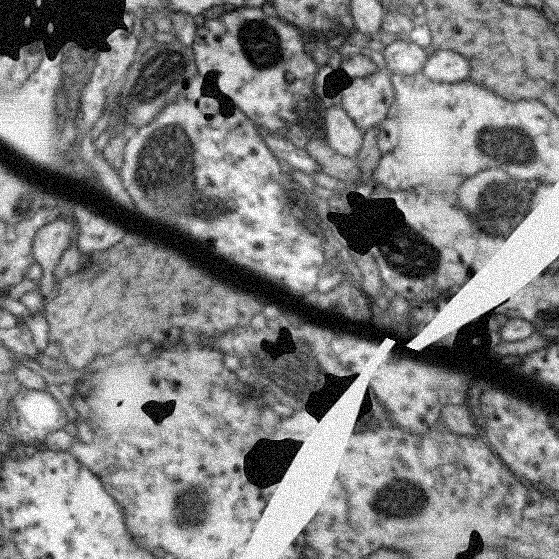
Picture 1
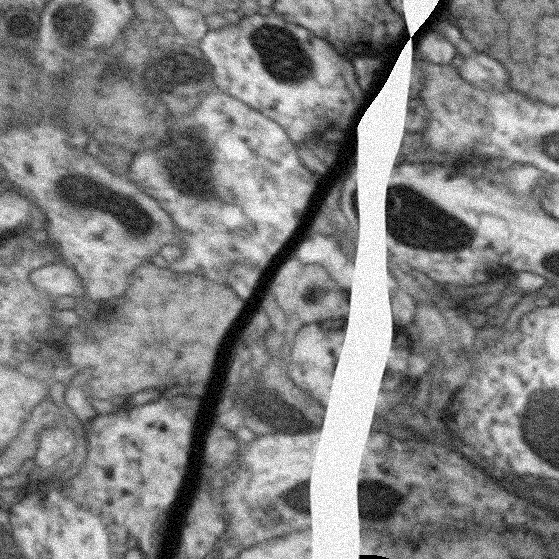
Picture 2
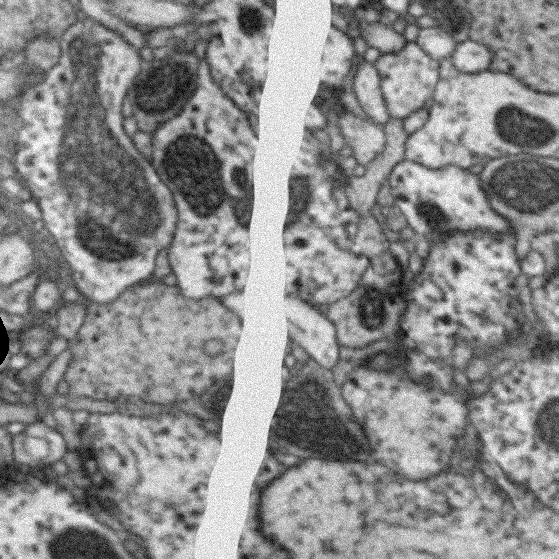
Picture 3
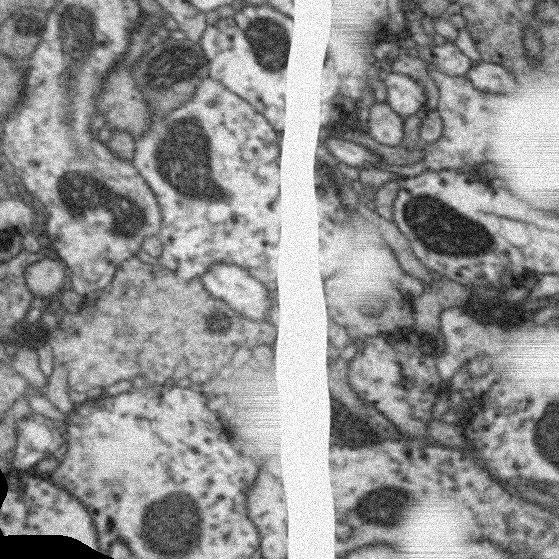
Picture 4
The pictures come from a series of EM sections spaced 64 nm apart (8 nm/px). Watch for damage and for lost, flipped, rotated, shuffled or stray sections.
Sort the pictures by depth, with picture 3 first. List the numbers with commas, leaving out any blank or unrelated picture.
3, 1, 4, 2

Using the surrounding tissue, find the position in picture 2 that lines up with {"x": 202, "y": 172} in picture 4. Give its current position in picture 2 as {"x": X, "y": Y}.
{"x": 210, "y": 177}

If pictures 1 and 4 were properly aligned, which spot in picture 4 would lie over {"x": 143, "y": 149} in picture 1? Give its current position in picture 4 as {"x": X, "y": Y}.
{"x": 158, "y": 138}

